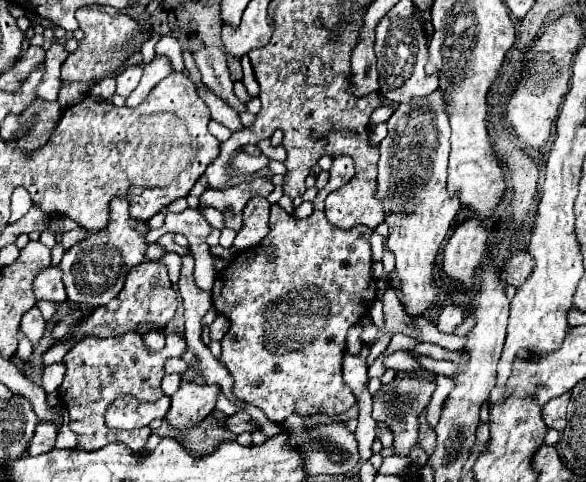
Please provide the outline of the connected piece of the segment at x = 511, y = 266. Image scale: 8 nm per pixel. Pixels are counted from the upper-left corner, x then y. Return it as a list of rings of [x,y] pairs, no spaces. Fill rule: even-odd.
[[[518,252],[514,254],[506,264],[504,264],[504,272],[506,272],[506,282],[514,288],[522,286],[526,282],[526,278],[530,276],[534,268],[534,260],[528,252]]]

